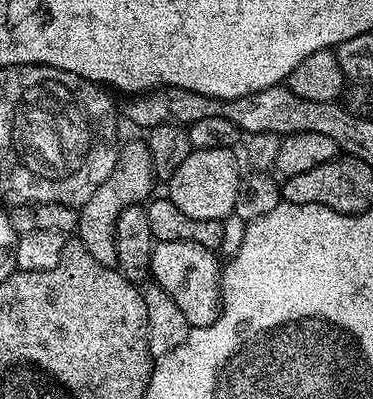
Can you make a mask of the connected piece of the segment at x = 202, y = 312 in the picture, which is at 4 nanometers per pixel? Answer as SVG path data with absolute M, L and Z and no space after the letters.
M164 242L155 243L152 250L150 274L153 283L158 284L165 292L172 294L172 300L184 313L184 318L191 328L212 326L224 307L222 292L224 281L222 268L213 251L204 246L196 246L196 242Z

